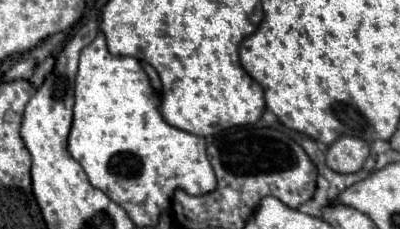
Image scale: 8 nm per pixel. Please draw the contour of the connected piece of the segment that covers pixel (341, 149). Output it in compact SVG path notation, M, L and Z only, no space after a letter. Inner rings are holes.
M341 136L327 150L327 166L339 174L359 172L369 156L369 144L355 136Z

